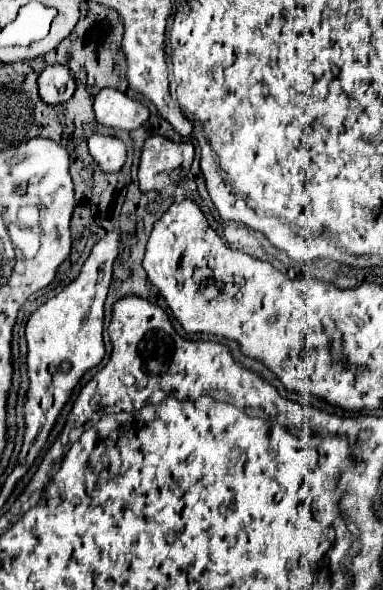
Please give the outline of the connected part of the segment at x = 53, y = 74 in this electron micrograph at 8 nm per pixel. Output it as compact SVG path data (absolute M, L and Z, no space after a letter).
M64 64L46 66L38 76L38 90L46 104L60 104L70 100L76 90L76 80Z

